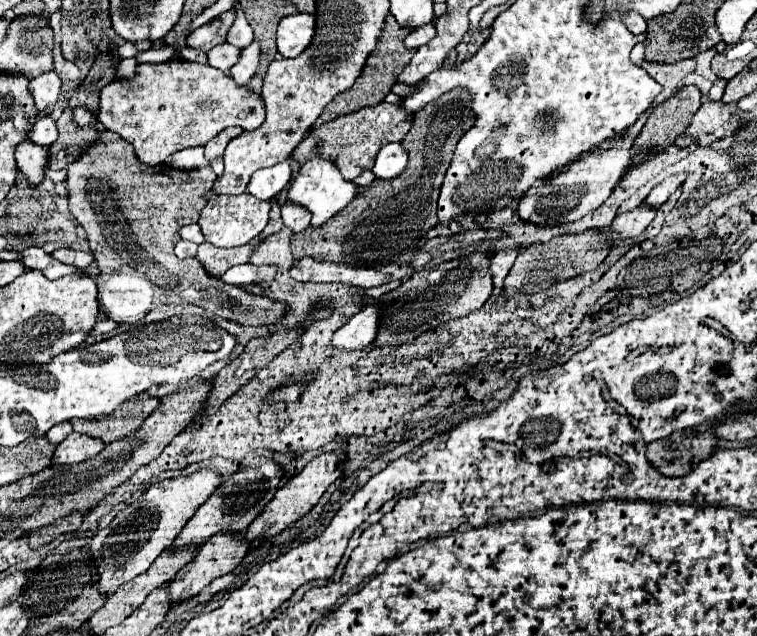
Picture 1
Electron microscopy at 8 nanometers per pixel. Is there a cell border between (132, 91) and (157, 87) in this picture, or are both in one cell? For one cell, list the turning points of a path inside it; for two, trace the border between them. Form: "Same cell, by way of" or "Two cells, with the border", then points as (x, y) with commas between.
Same cell, by way of (144, 93)

